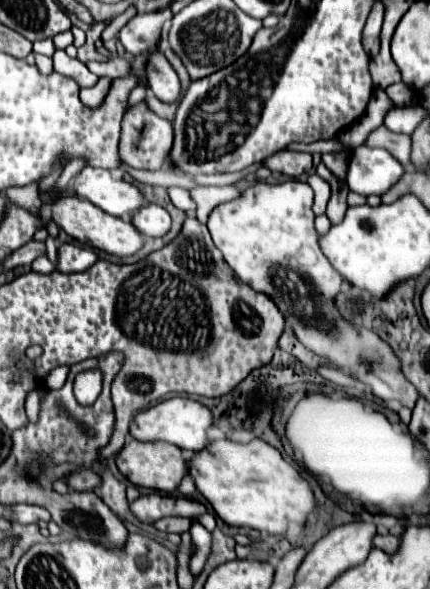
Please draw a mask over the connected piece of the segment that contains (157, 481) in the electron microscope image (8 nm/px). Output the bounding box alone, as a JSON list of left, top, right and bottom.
[117,439,189,493]

